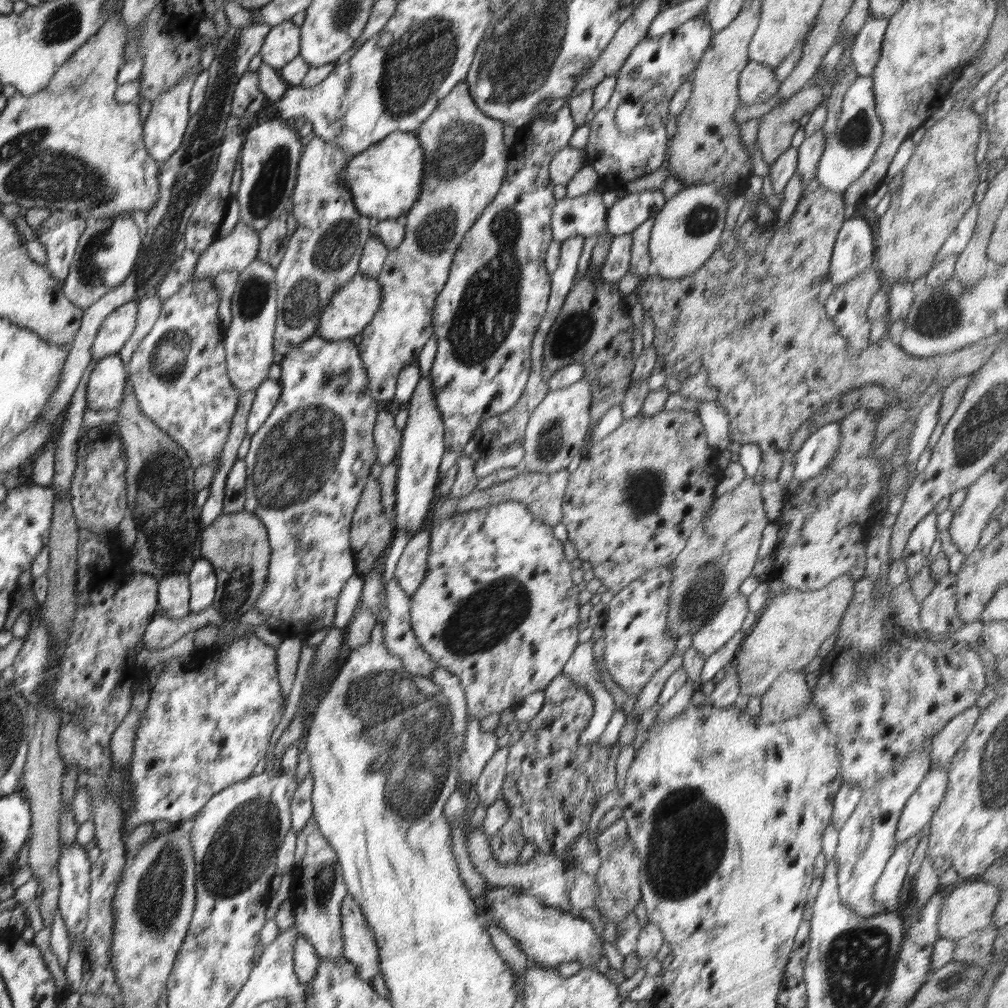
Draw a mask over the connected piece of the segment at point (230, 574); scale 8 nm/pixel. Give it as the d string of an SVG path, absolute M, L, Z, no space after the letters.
M250 512L222 513L216 522L202 528L200 555L209 560L217 576L213 607L226 622L242 617L252 610L266 583L271 548L267 528Z

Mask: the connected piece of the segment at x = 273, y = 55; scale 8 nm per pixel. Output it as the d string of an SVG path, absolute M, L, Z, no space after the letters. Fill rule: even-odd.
M291 20L281 21L268 31L259 50L262 63L274 69L284 68L299 55L301 30Z

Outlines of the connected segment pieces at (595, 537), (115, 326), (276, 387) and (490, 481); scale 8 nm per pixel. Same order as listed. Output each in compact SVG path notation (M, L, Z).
M662 410L649 417L639 414L637 417L624 421L608 436L588 448L587 454L580 460L578 468L569 474L562 501L563 517L561 522L567 528L568 539L574 544L578 558L590 562L594 576L599 578L602 583L602 590L611 590L613 594L616 594L634 583L634 580L647 570L672 563L680 554L680 551L686 546L688 537L692 534L694 528L700 524L704 512L707 512L707 506L712 497L715 496L715 488L722 478L723 470L717 465L715 458L712 457L713 449L708 446L704 425L701 423L698 411L686 412L685 410Z
M131 300L105 318L92 343L93 359L116 354L128 342L136 326L139 301Z
M266 379L256 390L254 400L252 401L248 418L246 418L246 432L248 442L264 421L270 416L274 405L278 402L282 388L276 380Z
M580 381L560 390L550 391L542 402L534 409L524 431L525 438L521 444L525 450L520 468L513 468L508 473L493 472L484 478L478 479L476 489L484 490L491 486L508 482L523 472L543 472L550 474L564 470L578 454L579 448L586 438L590 424L590 405L596 397L588 385L588 381Z

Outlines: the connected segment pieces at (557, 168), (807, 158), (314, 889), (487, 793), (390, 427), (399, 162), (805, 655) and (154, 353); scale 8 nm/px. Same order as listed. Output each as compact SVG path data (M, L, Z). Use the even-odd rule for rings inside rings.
M572 146L562 148L558 151L549 167L549 176L552 184L567 185L576 173L580 171L588 162L588 157L584 149L576 149Z
M824 126L814 133L814 135L805 138L802 145L798 148L796 173L800 173L804 186L808 185L818 167L822 152L826 148L826 135L824 135Z
M312 816L306 822L305 827L297 834L294 866L290 872L293 878L290 884L289 899L294 907L295 927L300 936L308 939L308 942L315 948L320 960L332 960L343 956L343 940L341 931L340 907L344 897L349 893L344 882L340 866L337 864L336 851L324 838L315 818Z
M504 752L497 754L486 763L479 779L473 784L473 790L479 796L479 806L488 808L500 796L506 767Z
M384 409L378 414L373 428L373 437L376 443L376 460L381 466L386 466L390 461L396 458L401 447L401 438L403 431L396 429L394 425L394 416L384 412Z
M395 131L385 140L348 160L338 179L351 192L351 200L360 214L381 221L398 218L412 208L422 190L424 170L424 151L415 132Z
M842 575L832 580L825 588L801 592L788 587L779 592L775 598L769 599L770 604L759 613L756 626L752 628L748 638L743 638L742 646L739 646L733 661L740 685L739 693L748 694L750 697L761 697L770 688L774 679L784 672L804 670L806 665L816 658L822 643L838 631L840 621L852 601L855 584L856 581L851 576Z
M214 276L191 279L163 302L153 328L126 363L141 411L186 451L194 468L207 462L220 466L239 398L227 375L224 327L218 319L219 295L213 280Z

